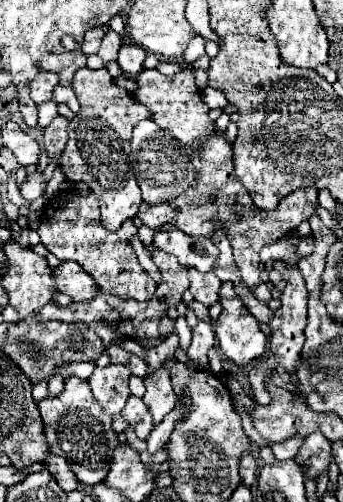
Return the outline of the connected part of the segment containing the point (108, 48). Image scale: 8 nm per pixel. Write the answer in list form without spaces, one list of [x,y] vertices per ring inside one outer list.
[[[100,25],[100,27],[106,27],[106,33],[104,33],[104,39],[102,39],[98,55],[104,59],[104,63],[108,63],[108,61],[116,59],[118,49],[122,45],[122,37],[116,31],[112,31],[108,25]]]

